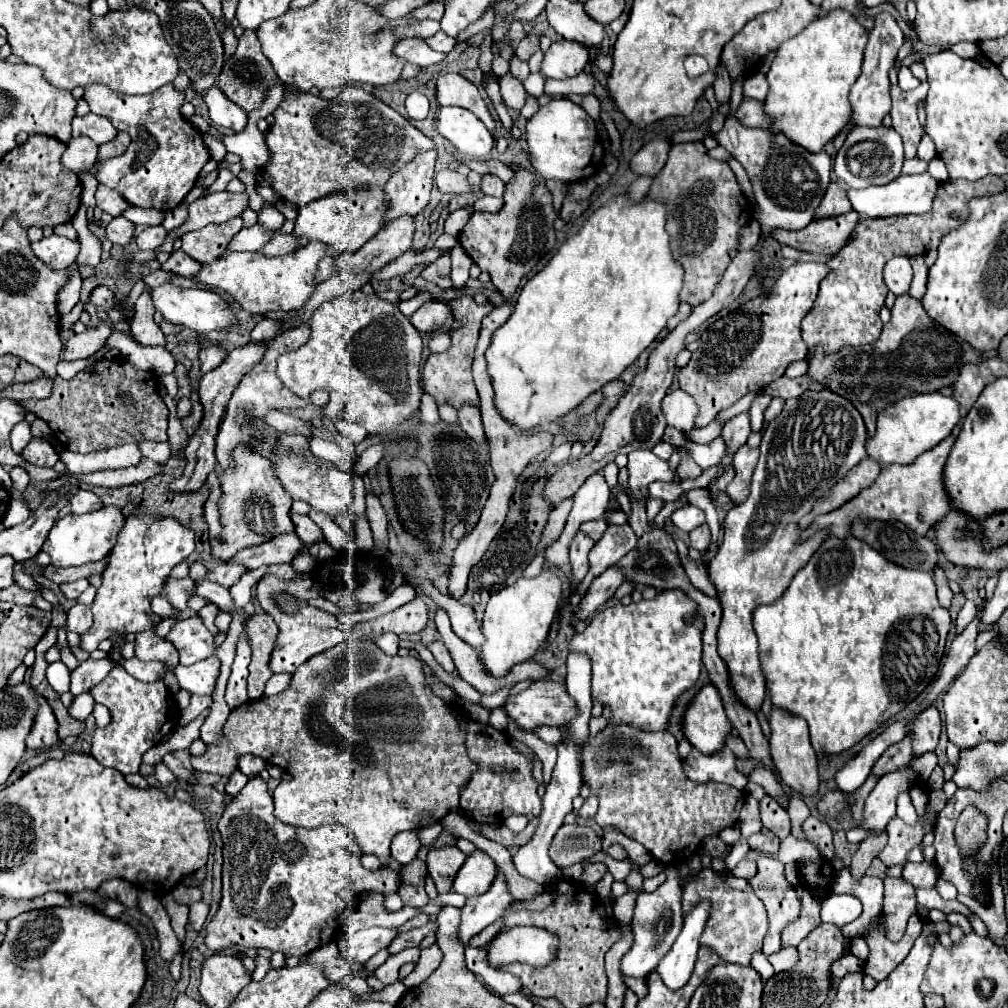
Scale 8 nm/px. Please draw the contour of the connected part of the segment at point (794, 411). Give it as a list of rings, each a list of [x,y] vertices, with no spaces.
[[[823,389],[805,391],[801,397],[787,399],[785,409],[767,423],[761,435],[761,457],[751,479],[747,501],[733,505],[723,521],[723,543],[709,561],[709,577],[717,587],[723,607],[723,621],[717,631],[719,655],[723,655],[727,663],[737,697],[753,711],[763,703],[765,677],[751,613],[757,605],[779,599],[795,573],[829,537],[829,531],[823,529],[801,541],[803,529],[799,527],[799,519],[807,515],[815,501],[839,483],[851,467],[867,457],[865,441],[865,423],[845,397]]]

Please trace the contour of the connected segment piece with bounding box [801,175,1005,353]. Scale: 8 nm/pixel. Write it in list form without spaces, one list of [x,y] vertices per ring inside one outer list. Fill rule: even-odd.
[[[987,175],[979,181],[945,181],[935,199],[933,199],[933,207],[929,213],[923,215],[915,215],[915,217],[887,217],[887,219],[861,219],[859,225],[855,227],[855,237],[847,243],[847,247],[843,247],[831,261],[829,261],[829,275],[823,279],[819,295],[815,299],[815,307],[811,307],[811,311],[807,313],[807,317],[801,323],[803,329],[803,341],[809,345],[809,349],[813,349],[817,343],[821,343],[825,347],[827,353],[837,351],[841,345],[863,345],[863,343],[871,343],[879,337],[881,333],[881,319],[879,319],[879,309],[885,305],[885,295],[887,295],[887,287],[883,283],[883,267],[891,257],[897,255],[905,255],[905,257],[915,257],[915,255],[925,255],[931,249],[937,249],[941,237],[949,231],[959,227],[965,219],[967,219],[967,203],[973,197],[983,197],[983,195],[993,195],[1005,189],[1005,183],[1001,177],[997,175]]]

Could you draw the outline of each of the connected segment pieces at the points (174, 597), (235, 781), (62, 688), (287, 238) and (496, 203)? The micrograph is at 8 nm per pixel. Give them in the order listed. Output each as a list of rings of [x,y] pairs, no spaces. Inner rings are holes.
[[[191,577],[187,579],[167,579],[165,585],[165,597],[169,599],[169,603],[181,611],[181,615],[177,619],[187,619],[193,617],[195,613],[187,607],[187,599],[193,595],[195,591],[195,581]]]
[[[235,769],[235,771],[231,773],[227,785],[225,785],[225,793],[229,793],[229,795],[237,795],[237,793],[245,787],[245,783],[247,783],[247,777],[241,773],[241,769]]]
[[[55,661],[47,667],[47,679],[49,679],[49,685],[59,691],[59,693],[65,693],[69,691],[69,667],[63,663],[63,661]]]
[[[277,233],[277,235],[261,249],[261,253],[263,253],[263,255],[269,255],[269,257],[273,257],[273,255],[287,255],[287,253],[293,253],[293,251],[297,251],[297,249],[301,249],[301,247],[305,247],[305,243],[303,243],[301,239],[295,239],[293,233],[287,233],[287,235]]]
[[[486,196],[484,202],[485,204],[483,204],[483,198],[477,200],[473,205],[474,211],[496,213],[503,206],[504,199]]]

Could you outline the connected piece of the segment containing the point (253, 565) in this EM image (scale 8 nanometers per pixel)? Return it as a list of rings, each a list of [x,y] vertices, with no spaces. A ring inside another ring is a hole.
[[[295,533],[277,535],[275,539],[269,539],[267,543],[261,543],[257,547],[247,547],[239,551],[233,559],[237,563],[243,563],[247,569],[257,569],[263,565],[277,565],[277,563],[291,563],[291,559],[303,549],[303,543]]]

